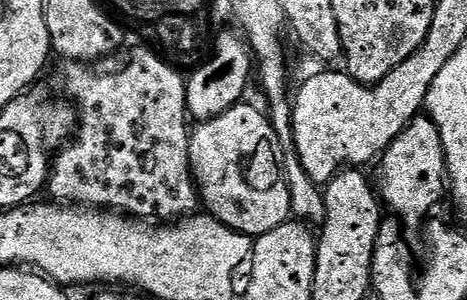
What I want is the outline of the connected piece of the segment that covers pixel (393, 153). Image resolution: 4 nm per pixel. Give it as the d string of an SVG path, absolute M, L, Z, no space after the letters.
M421 114L417 119L409 121L409 125L399 134L399 138L392 140L388 148L380 153L380 164L379 199L382 205L388 211L390 208L394 212L390 213L400 218L406 225L407 223L420 225L430 215L428 212L440 202L441 195L444 192L446 195L447 192L445 155L439 138L439 130L428 115Z

